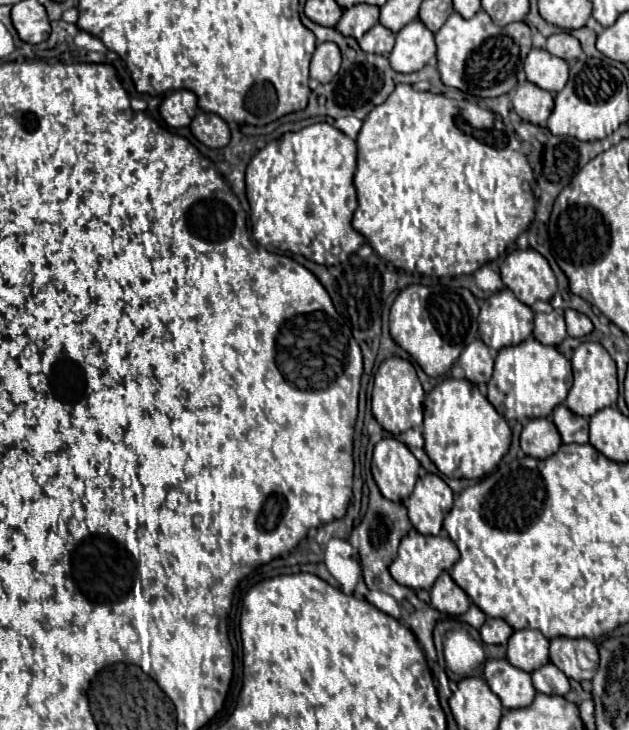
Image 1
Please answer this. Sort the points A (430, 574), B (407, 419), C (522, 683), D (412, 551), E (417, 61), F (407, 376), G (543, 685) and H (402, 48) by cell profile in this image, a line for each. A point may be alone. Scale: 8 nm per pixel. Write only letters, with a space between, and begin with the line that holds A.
A D
B F
C
E H
G

